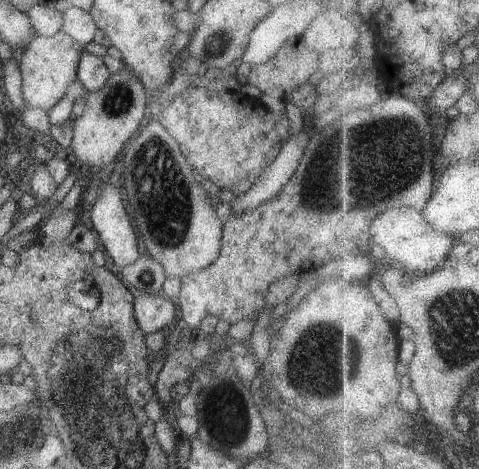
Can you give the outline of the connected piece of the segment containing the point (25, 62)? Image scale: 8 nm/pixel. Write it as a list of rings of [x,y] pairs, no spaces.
[[[56,32],[53,36],[34,36],[27,42],[27,46],[16,53],[18,69],[21,76],[21,94],[25,106],[49,110],[59,102],[59,98],[65,94],[67,86],[75,82],[75,70],[79,62],[79,54],[83,46],[67,36],[65,32]]]

